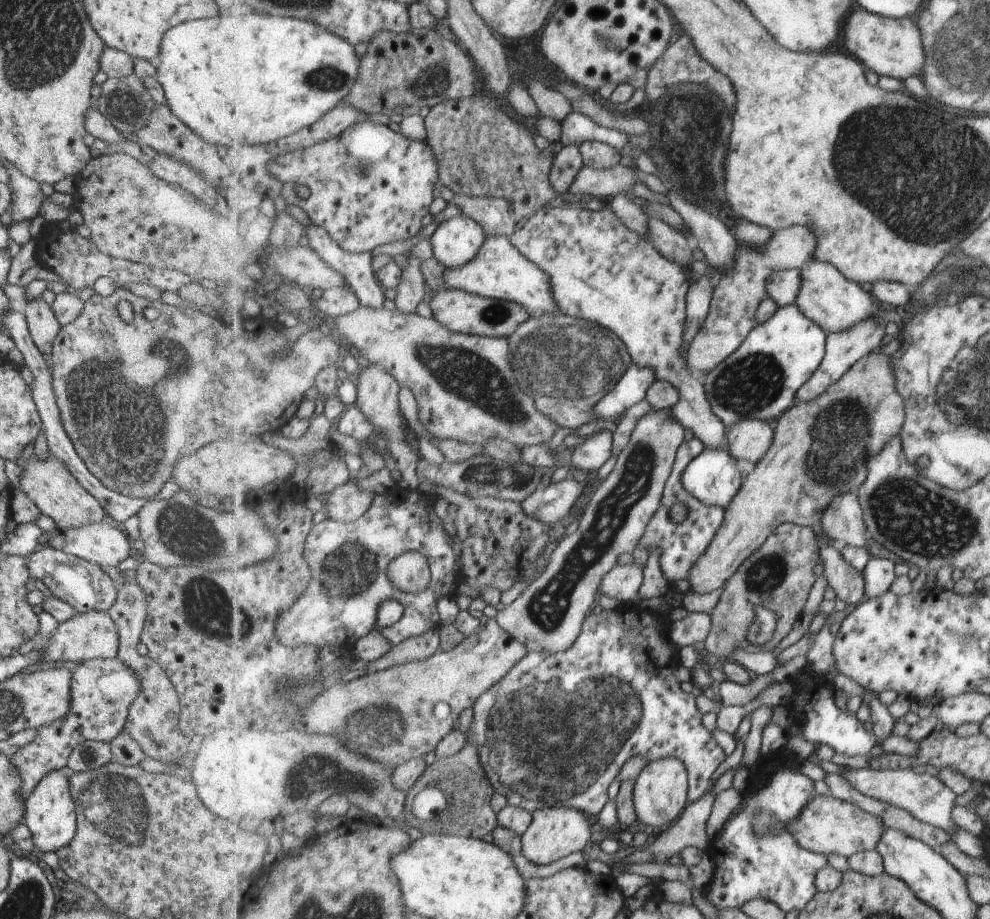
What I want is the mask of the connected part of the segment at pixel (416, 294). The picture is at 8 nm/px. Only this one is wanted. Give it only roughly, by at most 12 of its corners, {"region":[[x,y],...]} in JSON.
{"region":[[413,254],[395,299],[396,309],[415,313],[425,300],[422,260]]}

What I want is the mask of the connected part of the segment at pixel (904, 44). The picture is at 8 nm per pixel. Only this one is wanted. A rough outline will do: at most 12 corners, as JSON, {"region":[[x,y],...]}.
{"region":[[857,5],[842,49],[877,75],[923,74],[926,52],[912,17]]}

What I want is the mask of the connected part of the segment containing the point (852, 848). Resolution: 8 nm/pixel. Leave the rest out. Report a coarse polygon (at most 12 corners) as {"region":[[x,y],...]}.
{"region":[[815,794],[784,826],[824,856],[876,850],[878,815]]}

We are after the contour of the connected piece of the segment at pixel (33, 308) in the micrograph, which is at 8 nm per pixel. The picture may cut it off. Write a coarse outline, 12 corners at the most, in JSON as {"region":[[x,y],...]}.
{"region":[[26,302],[29,339],[47,357],[60,330],[50,306]]}

